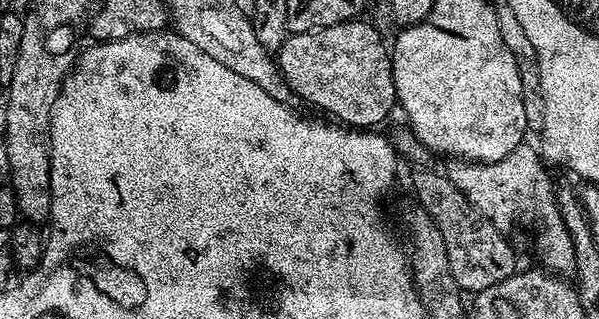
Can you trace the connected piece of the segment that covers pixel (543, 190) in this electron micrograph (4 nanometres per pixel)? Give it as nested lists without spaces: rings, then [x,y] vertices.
[[[520,145],[517,149],[513,149],[513,153],[501,157],[501,161],[493,161],[492,163],[456,162],[456,167],[449,171],[449,178],[457,189],[463,191],[472,205],[485,217],[489,217],[492,223],[500,229],[507,229],[510,223],[519,223],[522,219],[539,219],[539,232],[535,235],[535,251],[544,264],[539,263],[548,272],[559,277],[567,277],[575,270],[575,242],[571,240],[569,229],[564,225],[563,215],[559,211],[556,184],[547,176],[547,171],[543,168],[538,153],[527,146]]]

